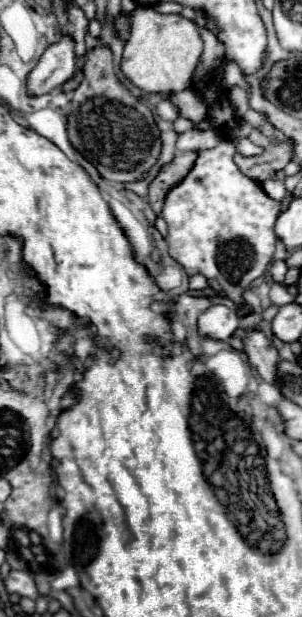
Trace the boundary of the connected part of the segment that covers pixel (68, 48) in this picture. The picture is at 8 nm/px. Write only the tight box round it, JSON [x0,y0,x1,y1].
[27,37,75,97]

